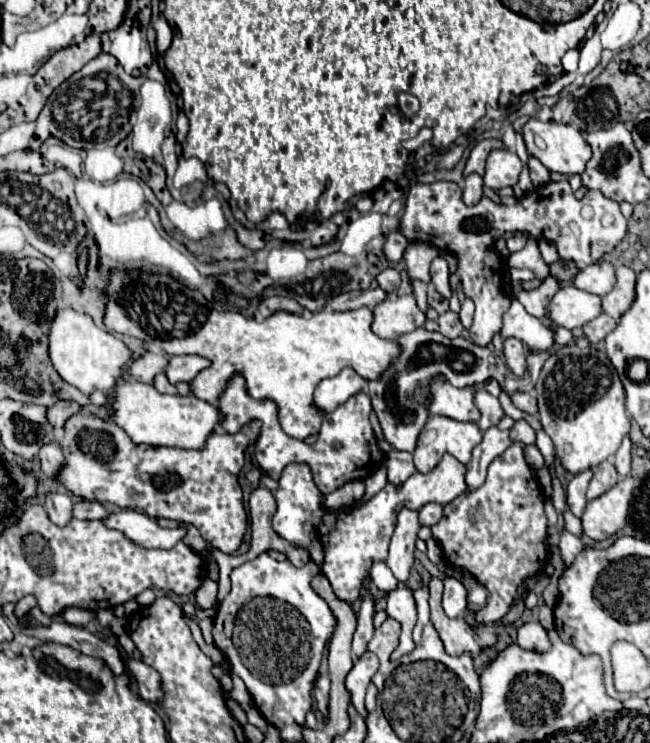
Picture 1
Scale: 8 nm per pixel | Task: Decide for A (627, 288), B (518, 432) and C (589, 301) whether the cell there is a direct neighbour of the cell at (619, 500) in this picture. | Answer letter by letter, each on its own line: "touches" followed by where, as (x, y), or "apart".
A: apart
B: apart
C: apart

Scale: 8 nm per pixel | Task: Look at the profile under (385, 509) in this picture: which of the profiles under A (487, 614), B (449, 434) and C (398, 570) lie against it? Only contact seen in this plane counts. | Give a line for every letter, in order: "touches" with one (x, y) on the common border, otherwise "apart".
A: touches (454, 497)
B: touches (439, 462)
C: touches (395, 526)

